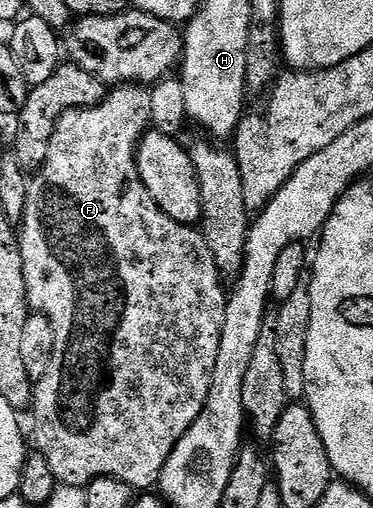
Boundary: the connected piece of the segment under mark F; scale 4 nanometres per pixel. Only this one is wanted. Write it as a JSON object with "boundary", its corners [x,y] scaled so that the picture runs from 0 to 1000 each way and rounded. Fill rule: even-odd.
{"boundary":[[[327,163],[311,171],[295,173],[282,185],[282,197],[271,199],[255,211],[241,215],[193,215],[185,222],[172,222],[153,236],[153,256],[142,260],[142,272],[131,283],[126,297],[126,313],[107,333],[86,343],[78,374],[72,376],[72,407],[62,431],[51,439],[51,472],[56,478],[56,500],[62,502],[62,549],[72,549],[72,589],[86,614],[110,616],[142,640],[147,652],[147,691],[137,699],[137,722],[126,722],[126,738],[115,738],[115,746],[97,752],[88,770],[88,793],[83,799],[83,815],[88,813],[88,860],[99,866],[94,884],[113,892],[118,904],[134,913],[137,927],[145,929],[150,945],[164,955],[204,955],[225,959],[247,951],[268,939],[306,939],[330,951],[340,951],[362,967],[399,967],[399,963],[424,953],[432,943],[432,929],[448,911],[448,904],[458,904],[458,888],[469,888],[469,880],[480,872],[480,864],[491,864],[491,856],[523,833],[523,825],[534,825],[534,817],[544,809],[544,801],[555,793],[555,778],[566,770],[566,754],[576,738],[576,707],[587,699],[587,667],[598,659],[598,636],[603,634],[603,594],[609,591],[609,569],[592,563],[598,541],[582,530],[576,510],[566,502],[566,494],[555,486],[550,467],[542,463],[536,449],[515,443],[493,443],[469,431],[458,431],[458,423],[448,423],[416,400],[416,392],[405,392],[405,384],[394,376],[394,368],[375,354],[373,337],[367,335],[367,281],[402,260],[408,234],[405,226],[405,195],[408,187],[391,169],[365,163]]]}

